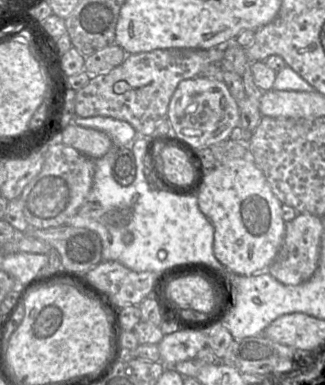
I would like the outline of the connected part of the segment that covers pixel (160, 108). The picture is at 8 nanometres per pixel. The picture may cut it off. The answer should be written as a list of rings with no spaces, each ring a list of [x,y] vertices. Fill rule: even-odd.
[[[219,45],[209,49],[157,49],[150,52],[128,54],[125,60],[107,73],[91,76],[87,85],[75,94],[74,111],[77,117],[106,116],[130,123],[138,136],[148,137],[155,135],[157,124],[165,117],[171,98],[177,86],[187,79],[192,79],[212,63],[221,63],[224,57],[225,46]]]

